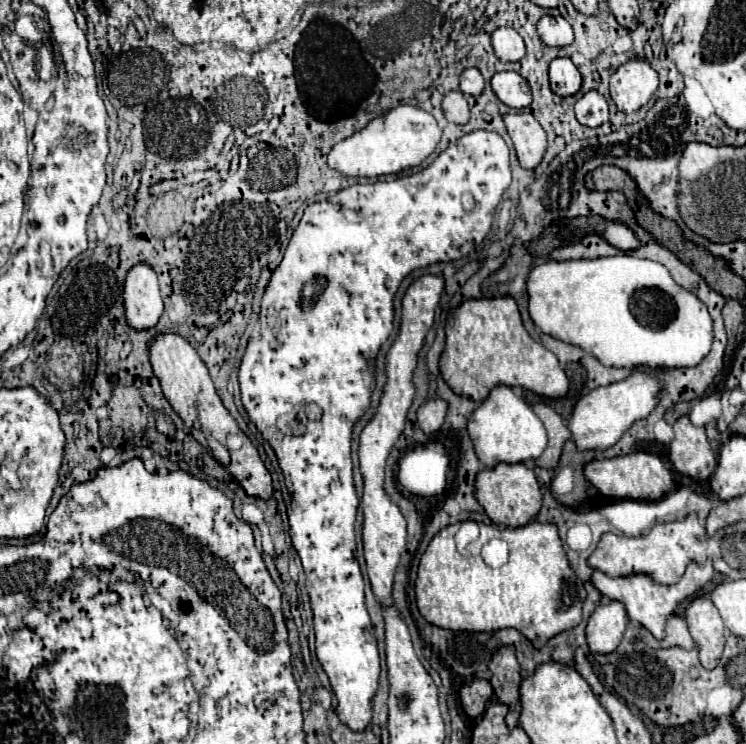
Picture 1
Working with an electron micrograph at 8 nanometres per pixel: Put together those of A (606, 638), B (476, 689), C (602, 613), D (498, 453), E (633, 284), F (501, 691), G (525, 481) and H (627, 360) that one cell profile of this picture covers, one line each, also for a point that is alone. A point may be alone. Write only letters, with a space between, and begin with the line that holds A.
A C
B
D
E H
F
G

